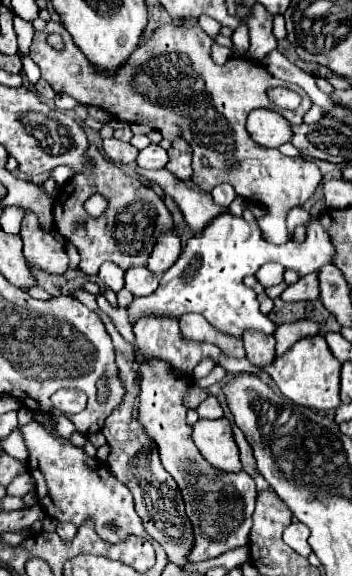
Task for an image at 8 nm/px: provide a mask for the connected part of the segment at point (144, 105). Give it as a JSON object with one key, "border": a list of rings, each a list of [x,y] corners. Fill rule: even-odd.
{"border":[[[48,21],[44,31],[36,31],[30,57],[40,67],[42,79],[50,83],[56,93],[66,93],[74,97],[78,103],[96,105],[112,117],[126,123],[140,123],[152,127],[152,119],[164,119],[162,129],[166,131],[166,139],[184,137],[192,151],[192,183],[196,183],[202,191],[208,191],[208,169],[216,169],[218,165],[226,165],[230,159],[236,159],[236,165],[246,165],[252,179],[252,193],[260,193],[256,201],[282,201],[284,209],[284,231],[274,233],[270,243],[282,245],[290,239],[286,229],[286,213],[296,205],[304,205],[316,191],[322,173],[314,161],[304,157],[286,157],[278,149],[264,149],[254,143],[246,131],[246,117],[252,109],[264,107],[280,113],[292,126],[303,123],[303,117],[312,107],[308,93],[292,83],[284,83],[272,77],[260,63],[230,59],[226,65],[216,67],[210,59],[212,39],[198,27],[176,27],[164,25],[154,31],[154,35],[140,45],[128,59],[124,67],[118,69],[116,75],[106,75],[96,71],[82,51],[74,45],[68,31],[62,23]],[[58,33],[64,39],[64,49],[54,49],[48,43],[48,35]],[[268,87],[290,87],[302,97],[302,105],[296,111],[276,107],[266,91]],[[202,157],[210,161],[210,167],[202,167]]]}

